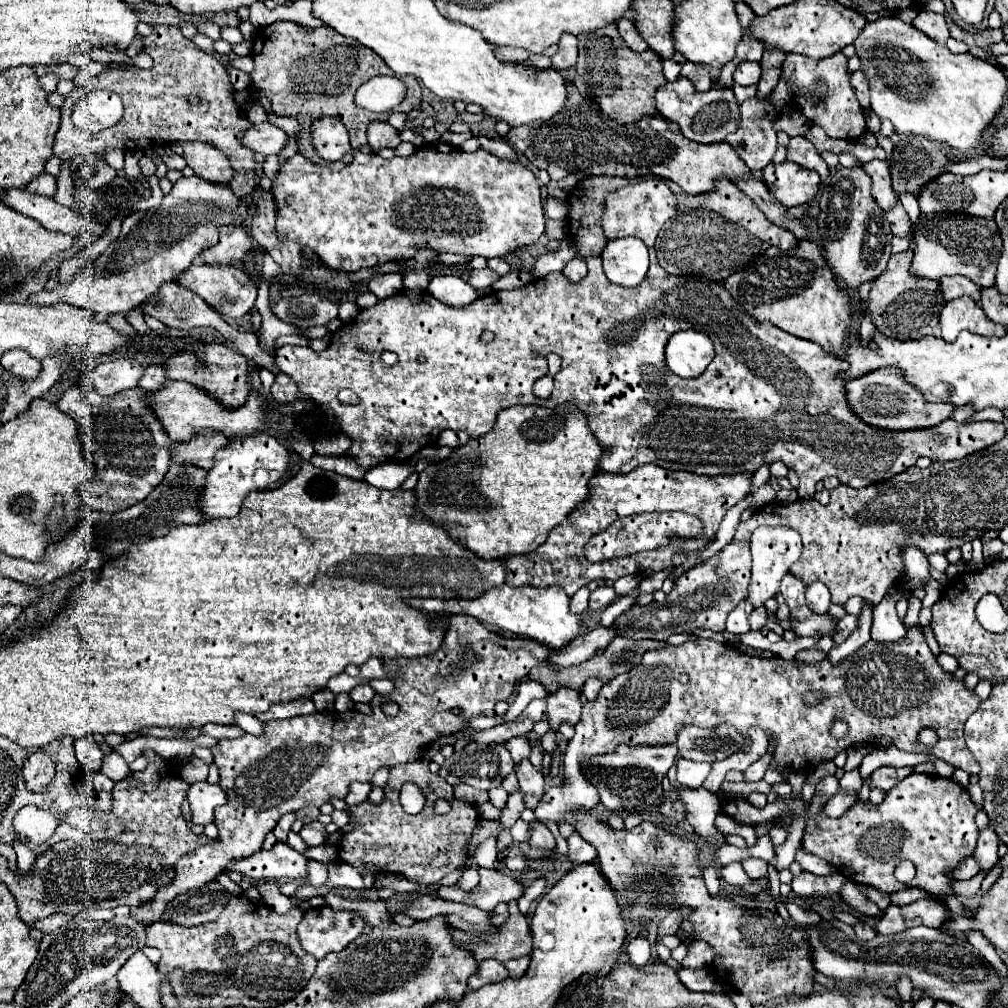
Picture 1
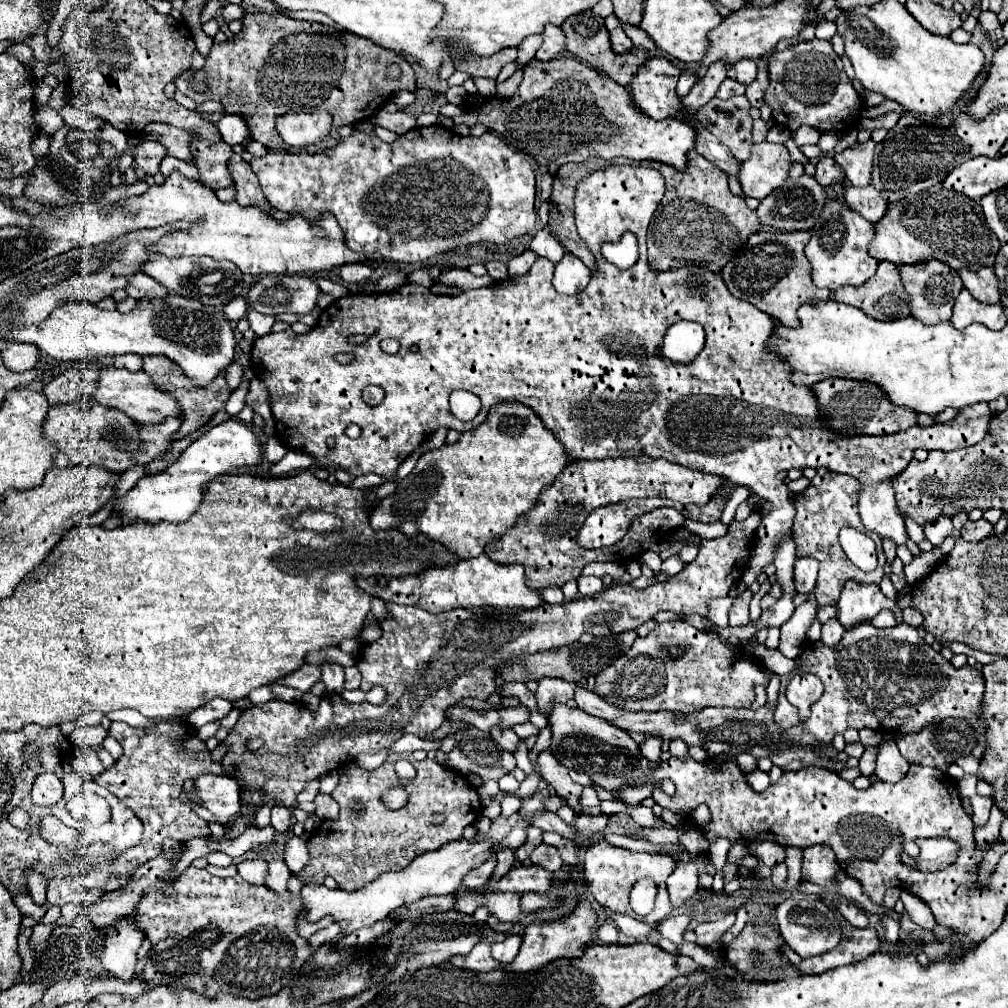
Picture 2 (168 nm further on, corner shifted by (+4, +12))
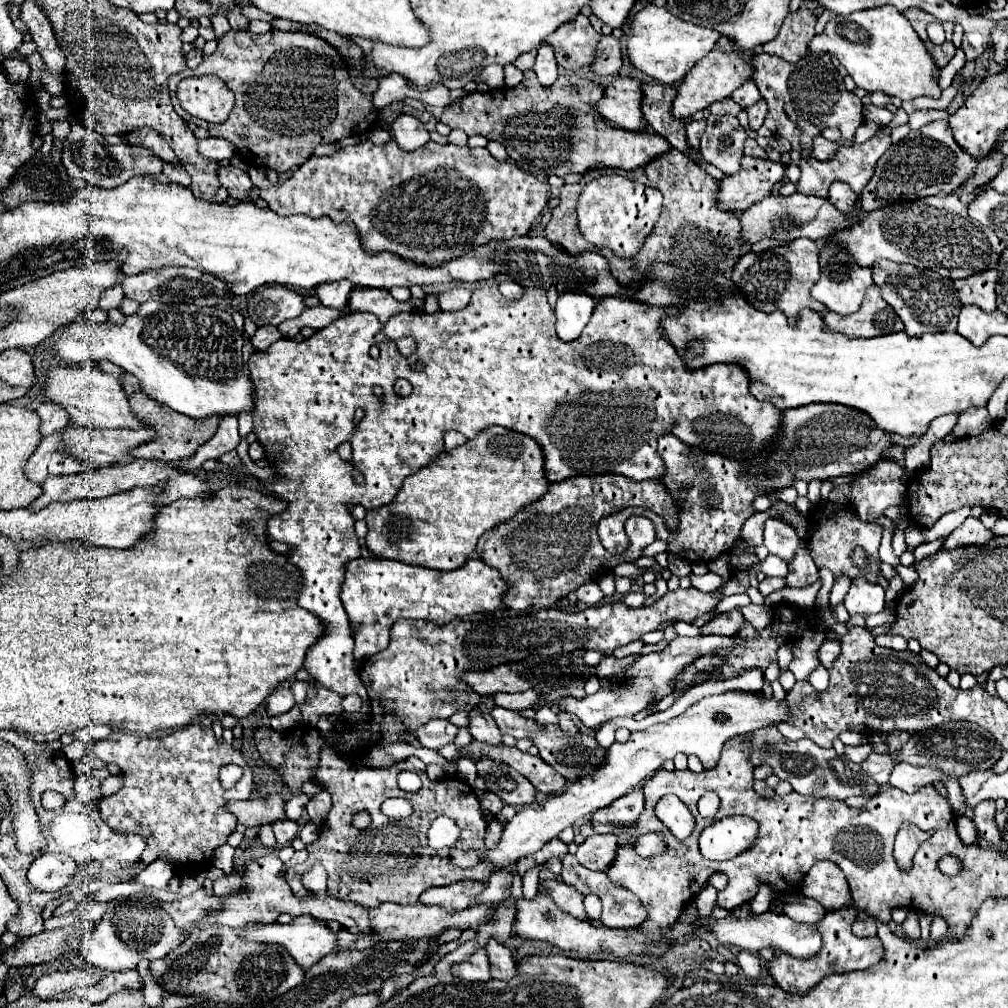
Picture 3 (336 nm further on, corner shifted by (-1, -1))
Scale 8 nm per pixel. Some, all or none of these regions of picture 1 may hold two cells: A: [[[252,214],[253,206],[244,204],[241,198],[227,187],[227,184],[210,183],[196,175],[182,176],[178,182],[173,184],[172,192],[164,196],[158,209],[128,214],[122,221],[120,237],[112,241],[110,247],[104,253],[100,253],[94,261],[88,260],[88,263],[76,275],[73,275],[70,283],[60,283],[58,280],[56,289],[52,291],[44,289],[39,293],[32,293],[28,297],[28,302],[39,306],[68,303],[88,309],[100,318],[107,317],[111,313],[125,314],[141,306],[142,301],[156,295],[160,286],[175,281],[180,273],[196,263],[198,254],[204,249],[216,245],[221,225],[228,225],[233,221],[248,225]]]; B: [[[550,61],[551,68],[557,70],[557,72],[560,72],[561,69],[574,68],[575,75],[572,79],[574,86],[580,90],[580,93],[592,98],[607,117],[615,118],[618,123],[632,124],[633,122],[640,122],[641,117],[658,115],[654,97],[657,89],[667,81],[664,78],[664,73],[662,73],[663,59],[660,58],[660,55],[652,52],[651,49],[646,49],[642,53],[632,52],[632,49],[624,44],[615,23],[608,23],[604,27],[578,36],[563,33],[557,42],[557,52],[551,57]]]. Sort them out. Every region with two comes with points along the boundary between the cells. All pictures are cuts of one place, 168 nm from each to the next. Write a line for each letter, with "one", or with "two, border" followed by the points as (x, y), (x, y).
A: one
B: two, border (577, 36), (577, 56), (574, 68)

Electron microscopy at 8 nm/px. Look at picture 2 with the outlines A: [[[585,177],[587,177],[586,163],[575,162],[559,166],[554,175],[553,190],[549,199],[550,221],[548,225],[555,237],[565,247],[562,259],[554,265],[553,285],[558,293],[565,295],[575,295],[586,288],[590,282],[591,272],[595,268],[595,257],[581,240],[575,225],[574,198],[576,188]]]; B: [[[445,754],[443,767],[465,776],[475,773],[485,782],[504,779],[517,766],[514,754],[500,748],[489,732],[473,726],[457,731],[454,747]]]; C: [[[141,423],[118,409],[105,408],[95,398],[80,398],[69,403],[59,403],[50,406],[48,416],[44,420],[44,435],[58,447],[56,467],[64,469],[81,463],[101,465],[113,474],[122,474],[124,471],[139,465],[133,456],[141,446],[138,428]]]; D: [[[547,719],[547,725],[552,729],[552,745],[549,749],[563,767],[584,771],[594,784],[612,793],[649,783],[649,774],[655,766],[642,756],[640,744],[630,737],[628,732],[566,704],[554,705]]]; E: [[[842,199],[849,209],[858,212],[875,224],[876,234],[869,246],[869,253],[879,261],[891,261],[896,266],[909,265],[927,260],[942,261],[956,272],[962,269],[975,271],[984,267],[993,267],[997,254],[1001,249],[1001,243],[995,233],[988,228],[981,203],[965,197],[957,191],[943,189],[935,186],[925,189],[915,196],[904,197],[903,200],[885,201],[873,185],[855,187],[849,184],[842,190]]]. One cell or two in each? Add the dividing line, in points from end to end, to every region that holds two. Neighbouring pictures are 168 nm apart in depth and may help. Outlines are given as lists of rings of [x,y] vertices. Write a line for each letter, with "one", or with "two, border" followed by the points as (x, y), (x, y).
A: two, border (565, 251), (567, 250), (574, 254), (591, 271)
B: one
C: one
D: one
E: two, border (889, 202), (883, 216), (874, 223)

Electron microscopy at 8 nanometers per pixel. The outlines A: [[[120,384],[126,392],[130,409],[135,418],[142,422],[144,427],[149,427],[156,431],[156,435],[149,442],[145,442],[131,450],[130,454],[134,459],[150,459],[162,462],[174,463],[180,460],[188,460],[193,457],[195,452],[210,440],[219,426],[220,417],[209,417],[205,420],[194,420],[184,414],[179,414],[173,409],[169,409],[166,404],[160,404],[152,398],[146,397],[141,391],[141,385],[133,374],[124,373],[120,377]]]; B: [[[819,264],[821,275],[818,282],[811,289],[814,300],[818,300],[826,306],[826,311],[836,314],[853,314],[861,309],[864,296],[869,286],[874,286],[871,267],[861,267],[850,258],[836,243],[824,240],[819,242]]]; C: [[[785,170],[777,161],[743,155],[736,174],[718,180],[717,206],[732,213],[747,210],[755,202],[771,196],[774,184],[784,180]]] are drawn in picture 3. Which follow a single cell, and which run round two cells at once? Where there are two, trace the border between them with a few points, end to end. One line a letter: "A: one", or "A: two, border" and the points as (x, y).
A: one
B: one
C: one

